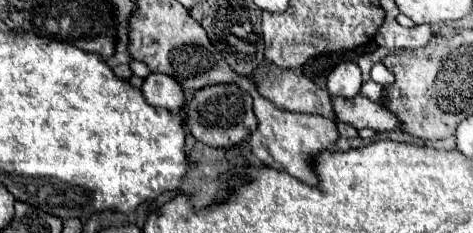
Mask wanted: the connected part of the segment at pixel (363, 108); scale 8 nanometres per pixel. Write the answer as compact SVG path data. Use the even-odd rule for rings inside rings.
M358 94L350 100L334 98L334 112L338 122L348 122L356 128L374 128L378 132L384 130L402 130L402 122L396 114L392 114L386 106L368 100Z

